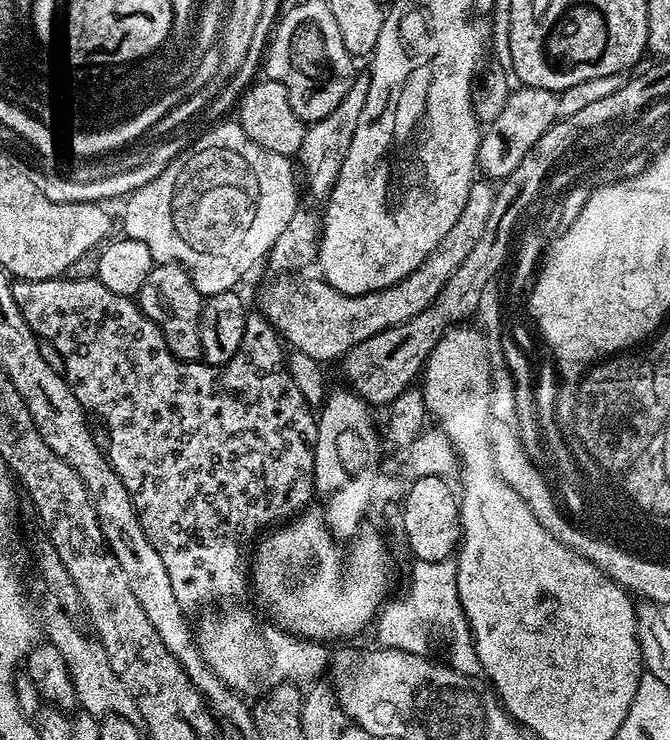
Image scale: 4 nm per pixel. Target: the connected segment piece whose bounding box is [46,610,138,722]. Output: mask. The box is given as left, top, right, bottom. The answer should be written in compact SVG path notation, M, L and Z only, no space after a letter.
M59 610L53 612L53 616L48 620L46 640L47 643L58 648L58 653L62 654L62 658L65 660L69 678L73 682L73 690L76 692L77 705L97 718L103 718L107 712L113 712L116 716L125 716L123 718L125 721L135 721L138 716L136 699L128 693L128 687L114 674L108 661L108 655L105 654L99 639L87 631L84 633L76 625L77 621L73 617Z

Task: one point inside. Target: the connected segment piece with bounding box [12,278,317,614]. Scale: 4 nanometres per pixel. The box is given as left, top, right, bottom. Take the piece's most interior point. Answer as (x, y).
(205, 472)

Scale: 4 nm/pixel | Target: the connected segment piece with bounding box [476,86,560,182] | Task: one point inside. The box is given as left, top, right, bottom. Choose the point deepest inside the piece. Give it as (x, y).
(528, 113)

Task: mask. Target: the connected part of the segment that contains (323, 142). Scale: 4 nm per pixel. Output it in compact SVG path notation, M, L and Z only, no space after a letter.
M357 75L353 79L350 90L346 90L346 98L326 114L326 118L317 124L307 125L304 141L298 153L298 168L302 173L302 184L308 187L308 196L312 200L327 201L340 170L342 162L346 162L346 154L350 150L350 142L354 138L354 130L358 130L358 122L362 118L362 110L366 106L368 93L368 76Z

